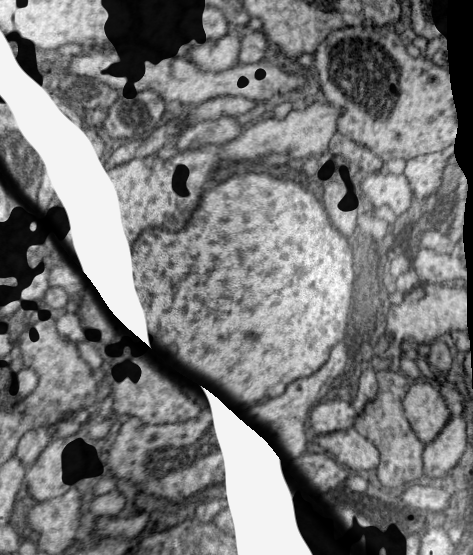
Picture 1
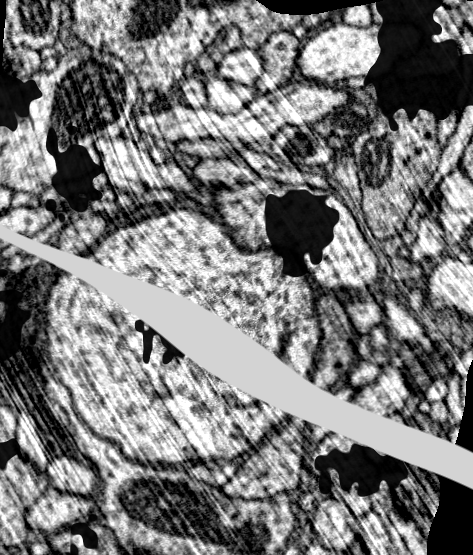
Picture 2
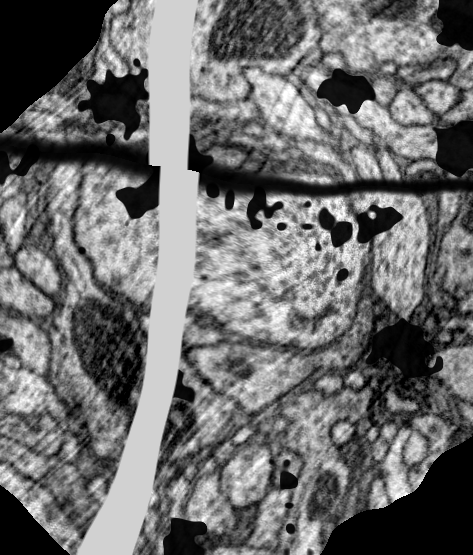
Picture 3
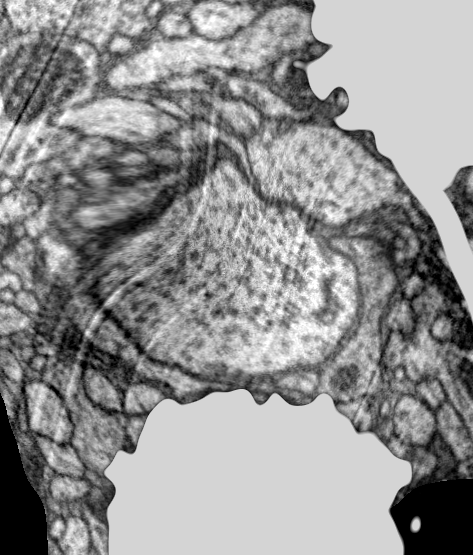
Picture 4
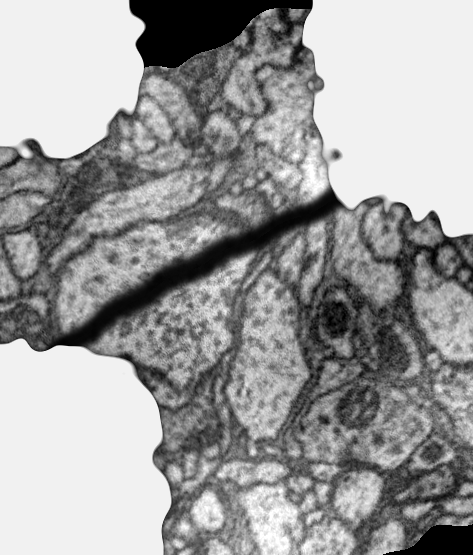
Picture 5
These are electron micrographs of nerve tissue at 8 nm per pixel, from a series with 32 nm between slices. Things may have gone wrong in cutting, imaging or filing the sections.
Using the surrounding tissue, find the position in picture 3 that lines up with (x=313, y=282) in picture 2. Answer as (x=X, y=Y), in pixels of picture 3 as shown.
(x=369, y=280)

